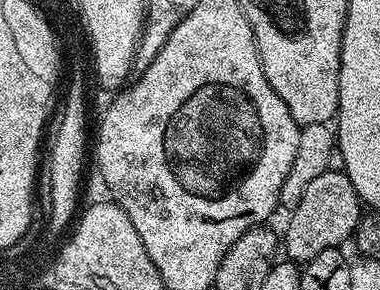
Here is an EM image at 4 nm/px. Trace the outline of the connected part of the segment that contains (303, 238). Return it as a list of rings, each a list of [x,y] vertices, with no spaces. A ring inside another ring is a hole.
[[[331,169],[320,173],[316,181],[311,181],[308,189],[304,189],[304,197],[300,197],[300,205],[292,208],[289,215],[290,224],[286,227],[286,239],[284,235],[285,258],[305,265],[312,257],[324,253],[324,249],[341,248],[342,242],[357,232],[358,224],[364,218],[364,204],[345,170]]]

